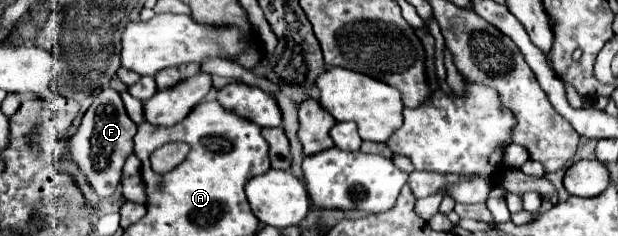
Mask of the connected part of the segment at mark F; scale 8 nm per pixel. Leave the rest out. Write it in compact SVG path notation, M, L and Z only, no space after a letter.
M104 87L100 95L92 101L90 109L84 113L78 133L72 139L68 139L68 143L66 139L60 139L60 157L68 155L72 161L76 161L78 167L86 173L96 193L100 197L108 197L116 191L122 177L124 161L134 151L132 143L134 133L136 133L136 123L130 121L118 91L112 87Z

